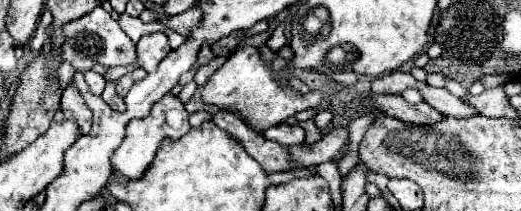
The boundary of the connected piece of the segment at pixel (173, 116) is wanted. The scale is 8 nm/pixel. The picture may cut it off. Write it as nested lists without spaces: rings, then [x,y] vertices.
[[[166,94],[160,102],[156,102],[148,114],[148,118],[142,120],[132,120],[128,122],[126,128],[126,138],[122,140],[122,144],[116,148],[116,152],[112,154],[112,174],[110,180],[138,180],[140,176],[144,176],[144,172],[148,170],[150,162],[154,160],[154,154],[160,146],[160,142],[168,136],[168,138],[180,138],[190,130],[188,124],[188,112],[184,110],[184,104],[180,102],[180,98]]]

